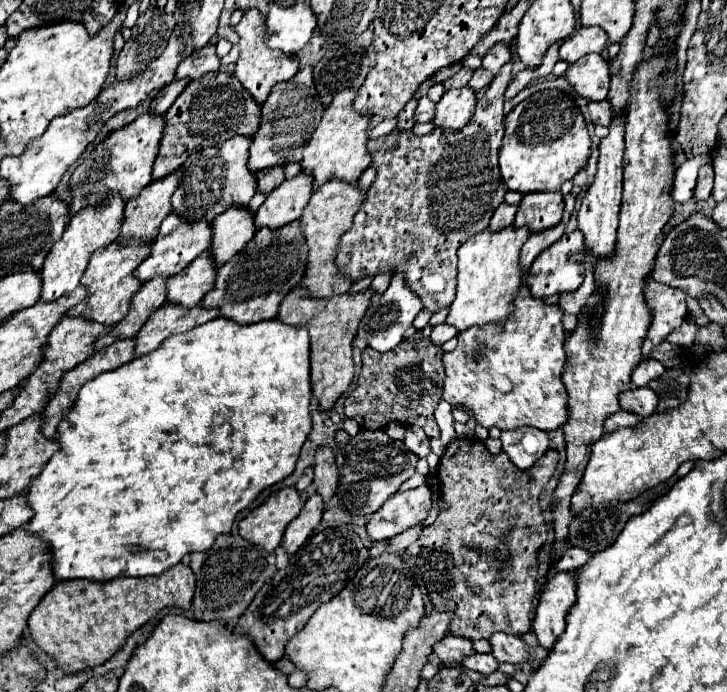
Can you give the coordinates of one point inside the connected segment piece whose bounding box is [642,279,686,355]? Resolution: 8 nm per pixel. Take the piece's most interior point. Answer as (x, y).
(668, 305)

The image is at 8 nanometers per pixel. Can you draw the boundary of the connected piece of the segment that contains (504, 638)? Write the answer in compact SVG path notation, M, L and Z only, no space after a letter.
M498 633L490 639L490 643L492 643L492 653L498 661L524 663L530 659L530 647L520 637Z

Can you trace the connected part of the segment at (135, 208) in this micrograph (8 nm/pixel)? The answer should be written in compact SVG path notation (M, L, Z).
M174 171L160 181L152 181L134 199L128 199L126 221L122 225L118 241L126 241L130 237L150 243L156 239L160 223L166 219L166 215L172 213L170 197L178 189L180 177L180 171Z

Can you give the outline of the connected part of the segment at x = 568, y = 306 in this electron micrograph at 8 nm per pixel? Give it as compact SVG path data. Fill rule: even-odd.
M586 253L583 256L583 266L585 269L584 283L572 291L572 293L562 293L560 295L560 307L564 313L574 313L578 315L578 311L582 311L586 307L586 301L590 297L590 293L594 293L595 290L595 280L593 276L593 270L591 267L592 256L590 253Z

